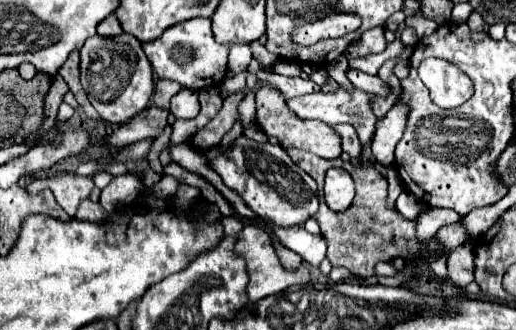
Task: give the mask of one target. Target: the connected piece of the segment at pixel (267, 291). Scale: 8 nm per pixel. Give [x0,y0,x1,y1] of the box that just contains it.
[236,223,310,303]

